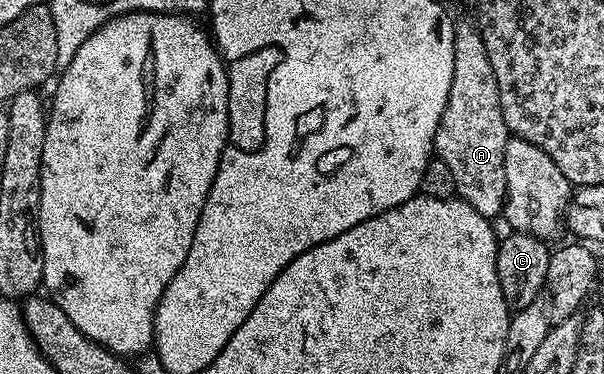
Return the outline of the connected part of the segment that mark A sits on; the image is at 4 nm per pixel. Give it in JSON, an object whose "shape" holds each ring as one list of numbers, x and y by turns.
{"shape":[[459,20,454,27,454,58,452,59,452,87,448,91,448,103,444,107,444,115,440,115,440,123,436,127,436,135,434,136,434,153,437,160,442,161,448,167,448,171,452,171,452,179,454,180,455,194,461,200,467,201,476,211,480,211,480,215,493,218,501,214,506,207,506,180,504,179,504,147,511,139,511,131,504,123,504,115,500,107,500,91,496,87,496,75,492,71,492,62,488,59,488,47,484,47,484,39,480,35,477,25,473,20]]}

